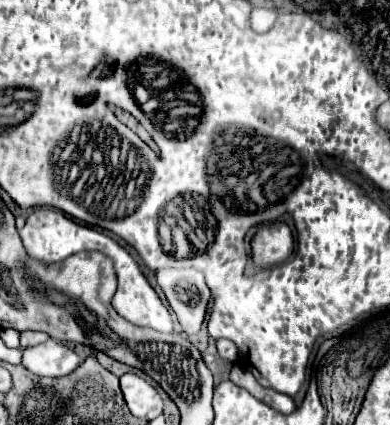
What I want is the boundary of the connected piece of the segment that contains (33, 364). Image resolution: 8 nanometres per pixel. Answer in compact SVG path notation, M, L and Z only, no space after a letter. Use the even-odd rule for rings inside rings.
M49 339L35 347L23 349L21 365L39 377L63 377L75 371L81 363L81 357L67 345Z

